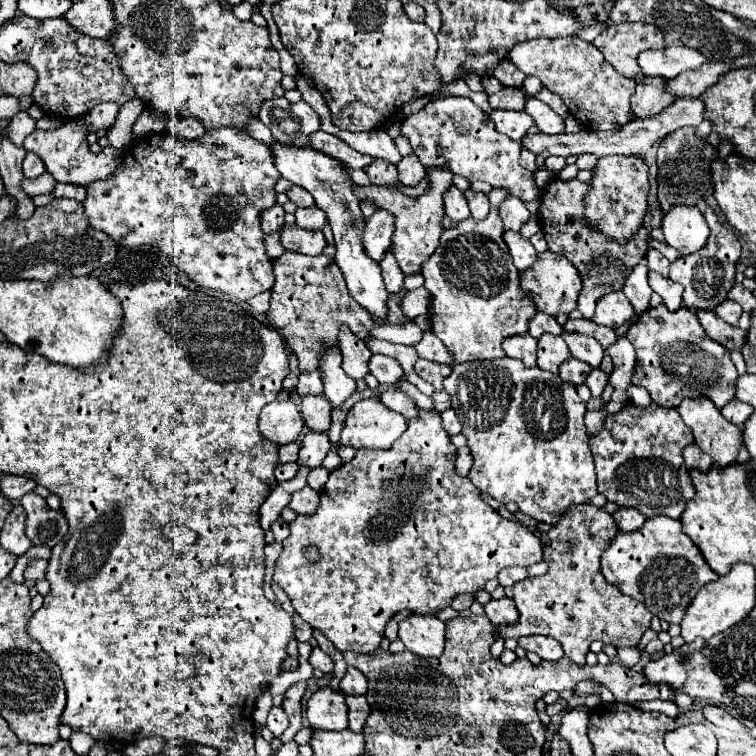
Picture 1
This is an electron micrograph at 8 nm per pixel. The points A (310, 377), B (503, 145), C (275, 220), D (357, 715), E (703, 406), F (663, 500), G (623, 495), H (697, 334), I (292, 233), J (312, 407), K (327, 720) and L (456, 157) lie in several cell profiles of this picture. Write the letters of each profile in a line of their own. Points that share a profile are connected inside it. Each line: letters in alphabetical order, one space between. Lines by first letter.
A
B L
C
D
E
F G
H
I
J
K

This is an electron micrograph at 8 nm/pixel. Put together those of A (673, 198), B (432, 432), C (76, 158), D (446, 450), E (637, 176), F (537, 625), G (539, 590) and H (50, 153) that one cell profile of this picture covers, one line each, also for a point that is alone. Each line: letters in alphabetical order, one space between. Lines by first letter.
A
B D
C H
E
F G

